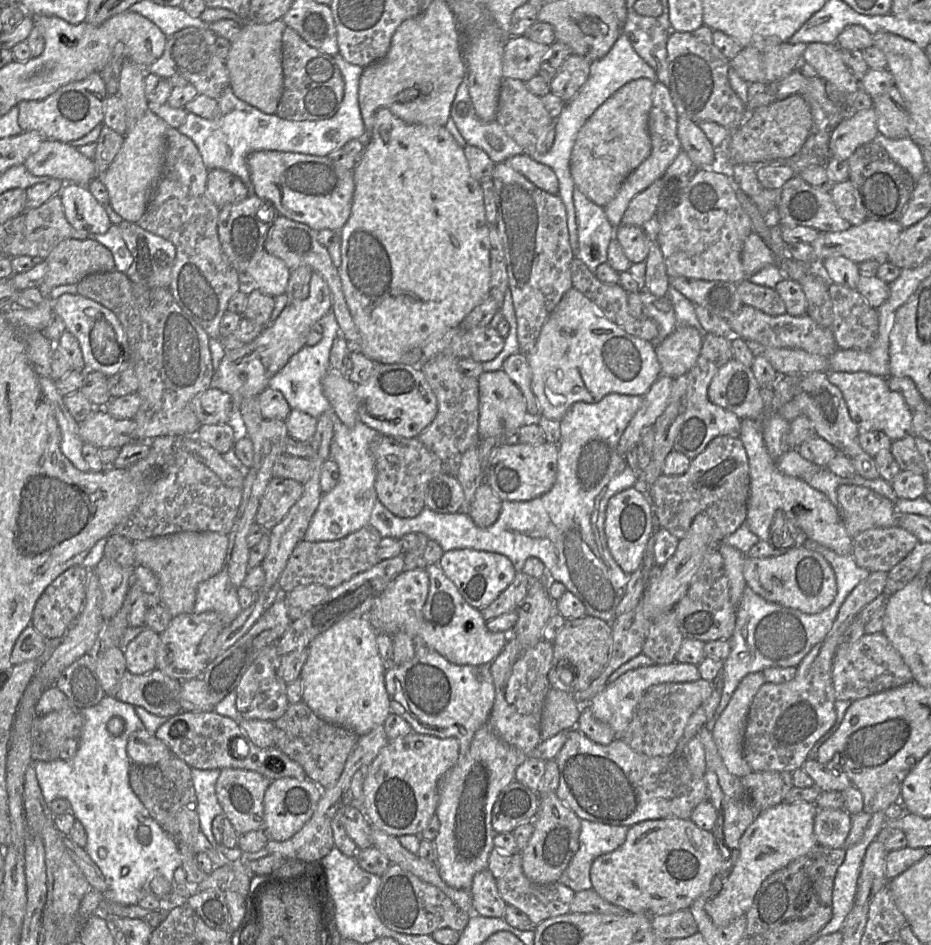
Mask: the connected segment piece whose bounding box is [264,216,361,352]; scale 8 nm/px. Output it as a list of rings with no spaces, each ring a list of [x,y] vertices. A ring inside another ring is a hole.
[[[278,216],[268,231],[264,250],[281,259],[290,270],[299,266],[309,266],[313,272],[318,273],[325,280],[331,291],[332,311],[339,325],[340,335],[347,341],[351,352],[360,351],[361,335],[346,304],[338,269],[333,265],[328,249],[318,242],[317,233],[318,231],[303,223],[293,221],[285,216]]]

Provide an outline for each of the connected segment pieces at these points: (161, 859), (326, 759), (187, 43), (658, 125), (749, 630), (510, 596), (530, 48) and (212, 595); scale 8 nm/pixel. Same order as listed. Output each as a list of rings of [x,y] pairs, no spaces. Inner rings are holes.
[[[105,695],[97,704],[77,710],[83,717],[83,727],[77,738],[79,746],[75,756],[71,760],[59,758],[53,761],[35,761],[37,781],[46,803],[49,804],[57,798],[66,798],[71,804],[70,812],[83,824],[87,834],[84,849],[101,870],[107,883],[107,890],[103,893],[104,899],[122,905],[137,904],[143,890],[150,890],[148,878],[160,874],[167,881],[172,882],[175,870],[182,863],[176,843],[151,817],[147,808],[133,791],[129,780],[132,766],[127,753],[129,737],[133,732],[142,728],[154,735],[168,718],[154,715],[140,706],[120,701],[113,695]],[[116,716],[122,718],[125,723],[125,729],[119,736],[112,735],[107,728],[108,721]]]
[[[303,701],[290,704],[284,714],[274,721],[274,725],[276,747],[299,763],[307,778],[317,783],[321,789],[335,785],[360,737],[345,727],[319,718]]]
[[[188,27],[167,37],[163,54],[148,68],[148,73],[168,79],[179,75],[193,85],[199,95],[218,100],[229,86],[229,74],[225,62],[215,53],[217,35],[208,28]]]
[[[656,81],[654,84],[652,107],[648,118],[651,153],[648,158],[624,180],[616,196],[603,208],[607,219],[614,228],[623,225],[622,219],[631,200],[646,190],[655,181],[662,179],[668,167],[681,152],[682,147],[677,136],[677,121],[678,114],[672,101],[669,88]]]
[[[808,539],[802,546],[820,553],[830,564],[836,578],[837,594],[833,602],[823,611],[816,614],[806,614],[796,609],[769,602],[754,593],[748,586],[744,589],[736,608],[735,630],[730,639],[732,650],[724,661],[720,673],[722,681],[721,700],[710,724],[705,726],[711,731],[745,676],[755,672],[763,672],[768,668],[798,667],[812,648],[822,641],[831,630],[838,611],[847,596],[870,575],[867,569],[857,566],[851,554],[838,555],[834,551]]]
[[[517,572],[512,583],[497,597],[497,599],[495,599],[489,606],[482,608],[482,609],[479,609],[484,620],[489,621],[491,619],[499,617],[499,616],[501,616],[505,613],[510,612],[510,611],[517,610],[517,607],[520,605],[520,603],[526,597],[529,586],[531,585],[532,580],[542,580],[542,579],[531,579],[527,574],[525,574],[523,572]]]
[[[524,35],[510,37],[504,47],[503,77],[526,82],[538,75],[548,49],[549,46],[534,42]]]
[[[227,567],[213,577],[201,582],[197,588],[193,612],[212,611],[219,615],[225,626],[230,625],[241,613],[237,588],[230,582]]]

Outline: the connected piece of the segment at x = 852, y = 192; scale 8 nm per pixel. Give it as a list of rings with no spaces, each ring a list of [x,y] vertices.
[[[849,179],[836,183],[830,195],[840,216],[846,219],[851,226],[860,225],[867,220],[861,197]]]

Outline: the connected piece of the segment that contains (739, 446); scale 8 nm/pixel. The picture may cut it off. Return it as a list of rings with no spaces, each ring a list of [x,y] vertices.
[[[716,437],[691,460],[690,467],[684,474],[662,474],[648,487],[646,495],[652,504],[656,525],[666,529],[679,541],[686,536],[695,516],[702,512],[714,520],[724,541],[747,519],[750,475],[743,442],[739,437]]]

